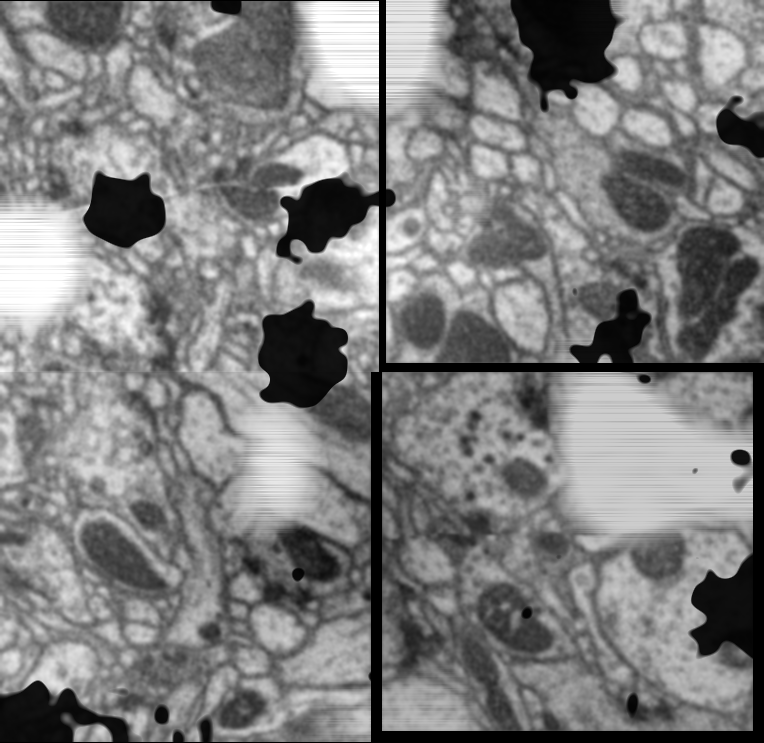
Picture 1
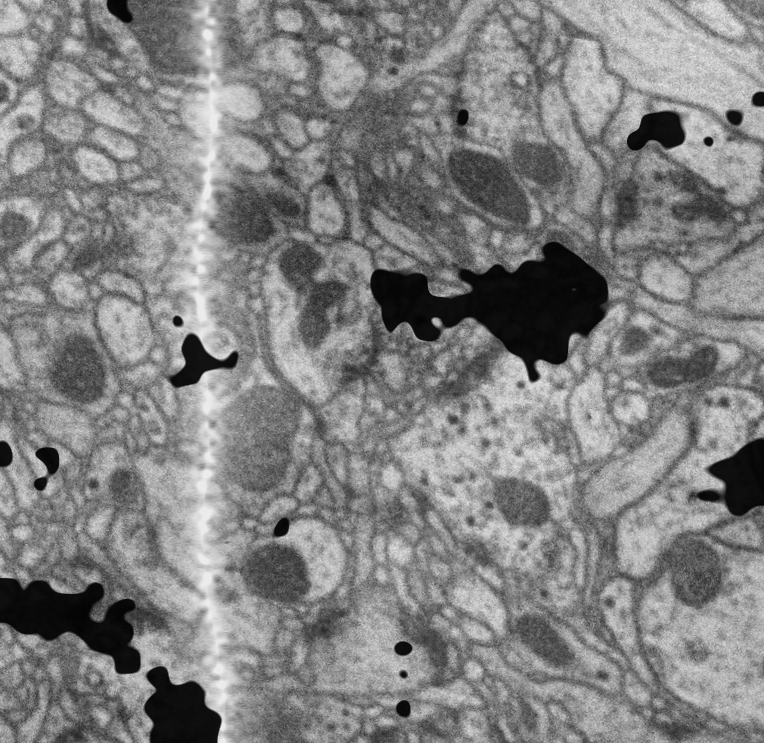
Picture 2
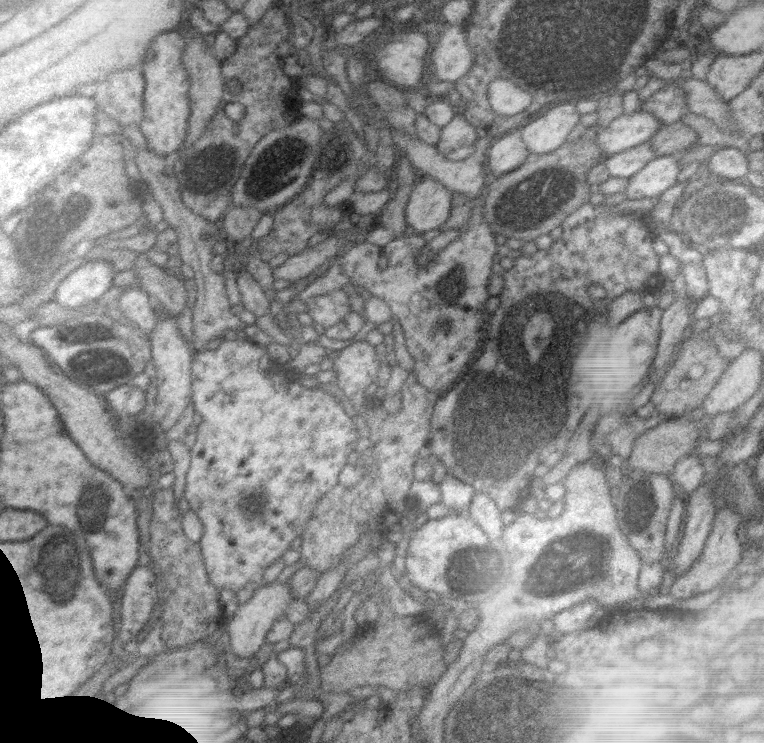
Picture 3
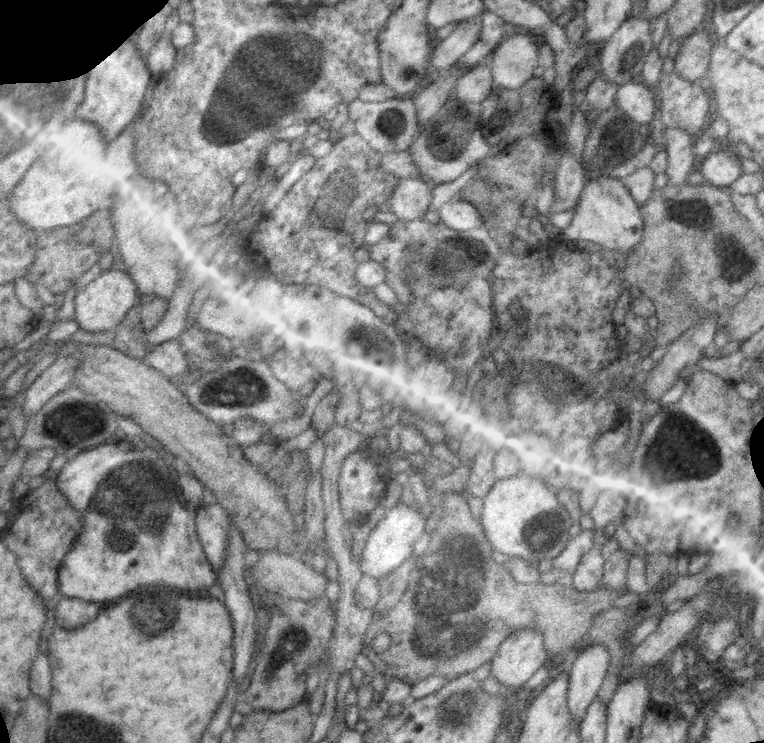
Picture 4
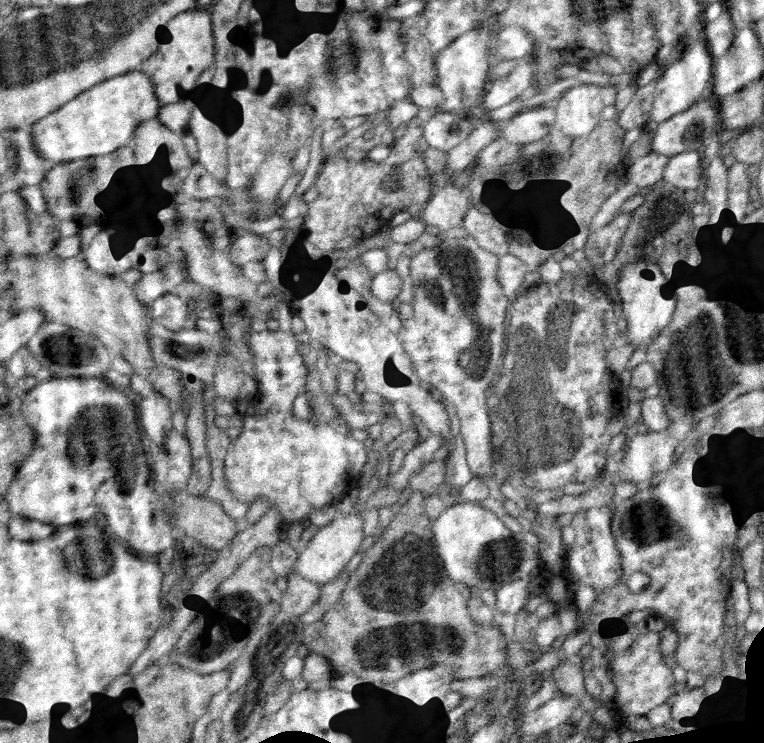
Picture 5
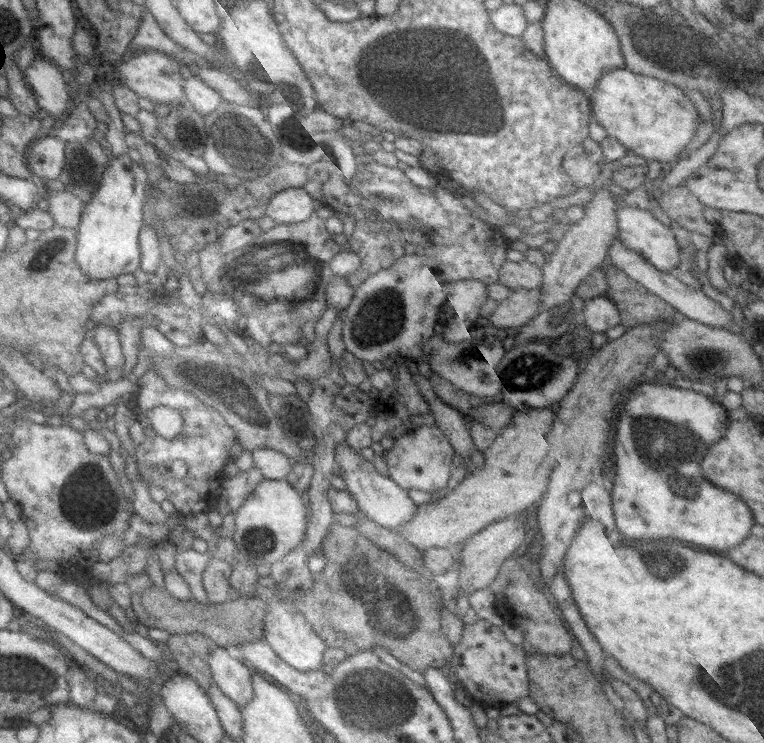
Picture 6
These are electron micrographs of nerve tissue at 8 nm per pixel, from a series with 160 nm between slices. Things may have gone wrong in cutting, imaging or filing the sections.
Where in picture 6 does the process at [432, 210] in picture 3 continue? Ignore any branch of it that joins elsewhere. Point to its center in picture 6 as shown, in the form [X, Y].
[290, 207]

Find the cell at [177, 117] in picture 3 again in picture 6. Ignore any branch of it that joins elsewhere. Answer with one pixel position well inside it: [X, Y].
[579, 44]

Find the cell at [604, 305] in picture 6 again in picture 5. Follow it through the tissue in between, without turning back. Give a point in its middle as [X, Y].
[168, 311]

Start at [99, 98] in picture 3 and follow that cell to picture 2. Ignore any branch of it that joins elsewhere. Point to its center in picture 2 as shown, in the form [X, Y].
[630, 126]

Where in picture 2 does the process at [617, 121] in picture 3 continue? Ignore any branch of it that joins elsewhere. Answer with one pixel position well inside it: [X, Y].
[103, 107]

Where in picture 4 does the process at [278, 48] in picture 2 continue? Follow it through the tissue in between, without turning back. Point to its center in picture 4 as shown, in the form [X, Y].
[453, 0]

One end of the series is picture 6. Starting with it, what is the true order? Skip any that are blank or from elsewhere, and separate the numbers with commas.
6, 4, 5, 1, 2, 3

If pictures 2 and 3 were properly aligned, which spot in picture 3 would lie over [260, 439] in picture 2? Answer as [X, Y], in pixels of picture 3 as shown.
[503, 431]

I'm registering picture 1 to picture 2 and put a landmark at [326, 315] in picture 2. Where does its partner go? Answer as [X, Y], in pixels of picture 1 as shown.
[728, 297]

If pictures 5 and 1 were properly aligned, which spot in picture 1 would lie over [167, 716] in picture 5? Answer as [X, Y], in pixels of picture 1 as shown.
[568, 705]

